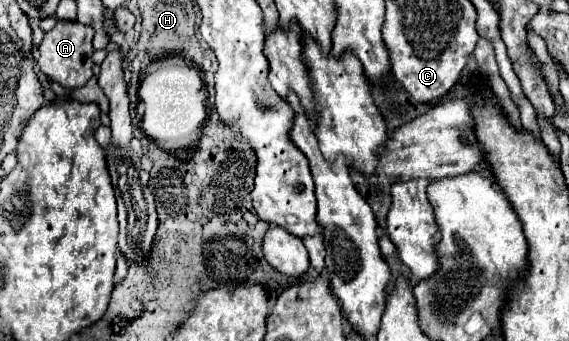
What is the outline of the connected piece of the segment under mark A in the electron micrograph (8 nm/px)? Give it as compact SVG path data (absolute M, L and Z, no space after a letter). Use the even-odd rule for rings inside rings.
M58 20L56 26L44 34L42 44L38 46L38 66L40 70L50 78L60 82L66 88L80 88L92 78L92 68L94 68L94 48L92 48L92 28L86 24L80 24L76 20Z

